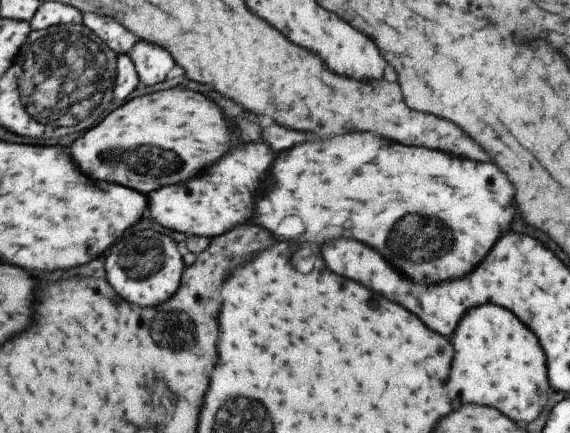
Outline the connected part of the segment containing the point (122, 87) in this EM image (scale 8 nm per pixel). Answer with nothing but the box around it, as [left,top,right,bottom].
[101,42,140,101]

